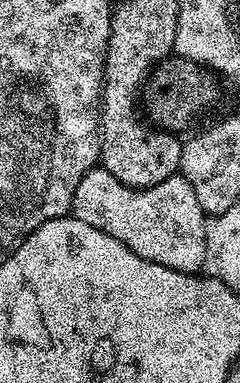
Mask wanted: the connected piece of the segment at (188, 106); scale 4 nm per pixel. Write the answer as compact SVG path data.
M170 55L153 69L152 74L149 75L148 80L142 86L142 109L146 114L147 120L153 126L159 127L164 131L180 131L176 129L186 128L195 117L202 116L219 99L220 85L216 80L218 80L217 74L209 71L198 62L191 61L185 57Z

